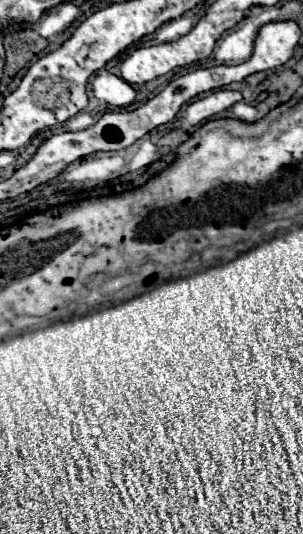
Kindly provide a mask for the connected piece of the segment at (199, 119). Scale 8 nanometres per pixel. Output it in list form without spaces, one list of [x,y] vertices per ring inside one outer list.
[[[215,90],[195,102],[191,102],[187,106],[187,112],[185,112],[185,120],[191,124],[191,126],[201,126],[205,124],[207,120],[211,120],[215,114],[231,108],[235,102],[243,100],[241,92],[233,92],[233,90]]]

